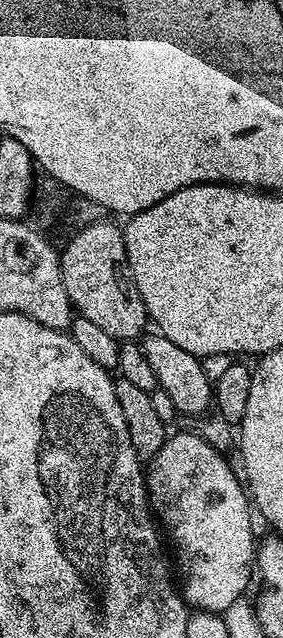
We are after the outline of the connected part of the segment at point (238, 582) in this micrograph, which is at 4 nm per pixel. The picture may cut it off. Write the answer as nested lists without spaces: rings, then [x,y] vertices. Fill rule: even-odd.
[[[192,430],[176,432],[173,436],[171,433],[165,439],[162,450],[158,450],[158,454],[154,454],[147,465],[146,483],[148,503],[155,519],[162,525],[166,536],[168,531],[169,538],[176,543],[176,560],[180,563],[178,576],[185,580],[184,588],[182,584],[184,603],[202,612],[222,614],[248,592],[248,583],[254,580],[258,540],[250,528],[252,508],[245,485],[235,478],[227,455]]]

